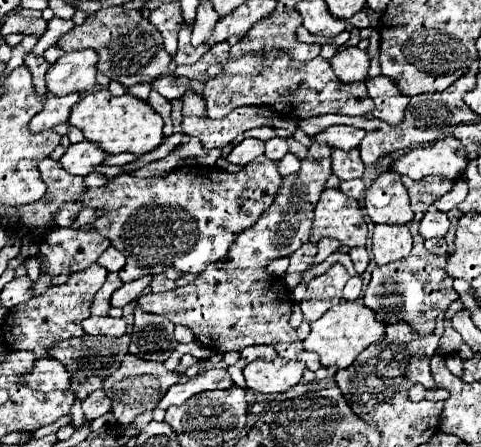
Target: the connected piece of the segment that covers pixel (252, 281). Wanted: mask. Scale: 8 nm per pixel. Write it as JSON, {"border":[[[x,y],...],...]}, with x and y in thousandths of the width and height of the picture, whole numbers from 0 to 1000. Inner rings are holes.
{"border":[[[663,320],[647,324],[626,378],[617,383],[617,396],[605,400],[601,391],[588,400],[568,459],[538,485],[530,508],[497,521],[480,548],[480,562],[464,579],[439,588],[418,615],[380,642],[347,655],[293,660],[285,669],[289,687],[297,696],[347,705],[364,727],[393,732],[410,763],[451,790],[501,785],[514,772],[551,767],[576,781],[588,772],[597,781],[588,794],[617,803],[626,763],[613,749],[613,736],[601,727],[607,680],[597,673],[605,664],[605,647],[582,620],[572,633],[576,624],[555,611],[551,593],[559,579],[601,575],[642,535],[651,468],[688,387],[688,329]],[[468,597],[501,606],[480,606]]]}

